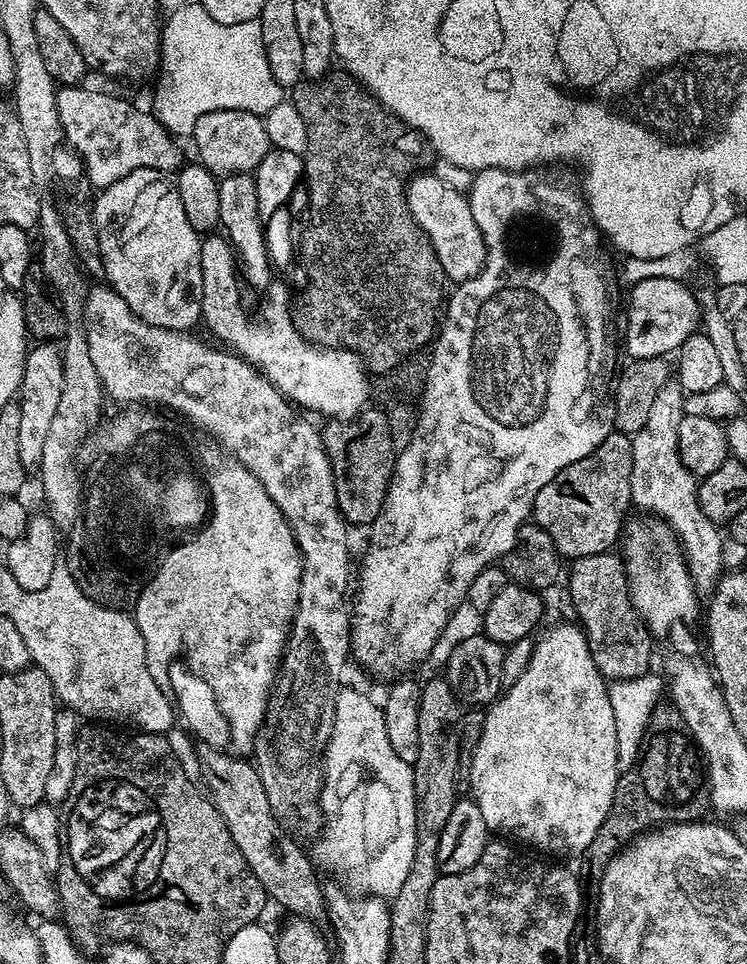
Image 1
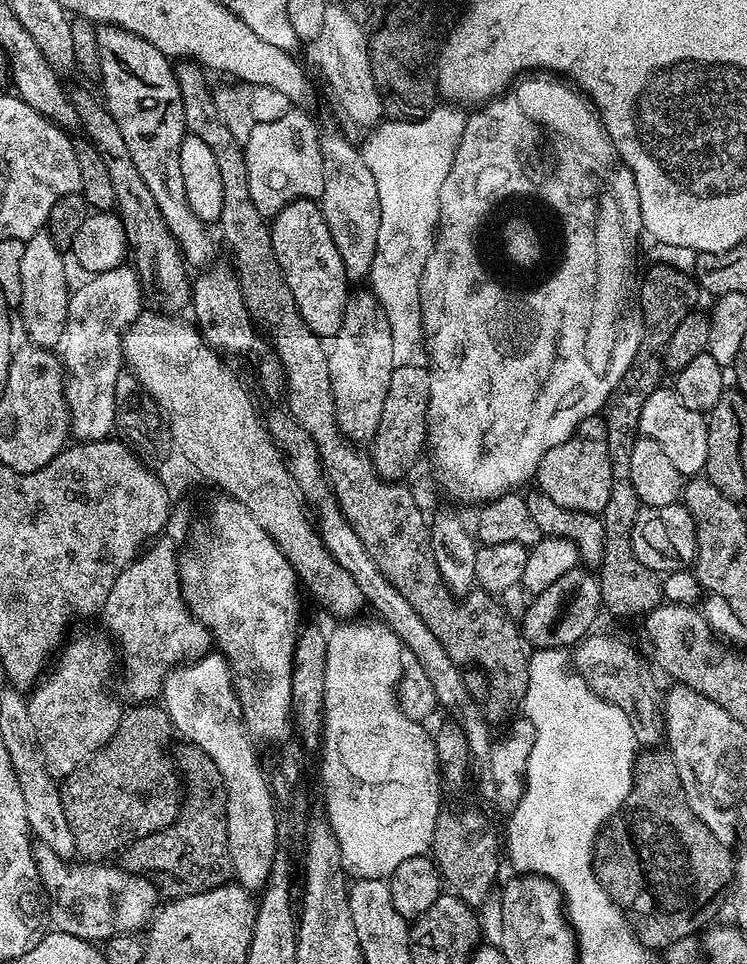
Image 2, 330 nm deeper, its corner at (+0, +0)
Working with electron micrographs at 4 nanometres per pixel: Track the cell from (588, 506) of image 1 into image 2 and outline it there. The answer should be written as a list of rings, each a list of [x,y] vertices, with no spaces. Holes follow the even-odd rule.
[[[599,415],[586,418],[566,442],[554,446],[554,450],[546,450],[534,480],[540,483],[539,491],[554,498],[558,506],[566,506],[566,510],[603,513],[612,489],[612,463],[603,419]]]

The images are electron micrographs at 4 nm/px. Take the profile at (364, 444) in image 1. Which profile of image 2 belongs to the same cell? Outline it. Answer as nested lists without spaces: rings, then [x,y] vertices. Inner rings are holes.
[[[423,363],[396,366],[392,369],[390,386],[386,390],[386,402],[382,402],[382,418],[370,442],[372,465],[384,480],[403,481],[403,476],[415,466],[416,459],[422,456],[426,444],[428,401],[431,391],[428,374],[429,369]]]

